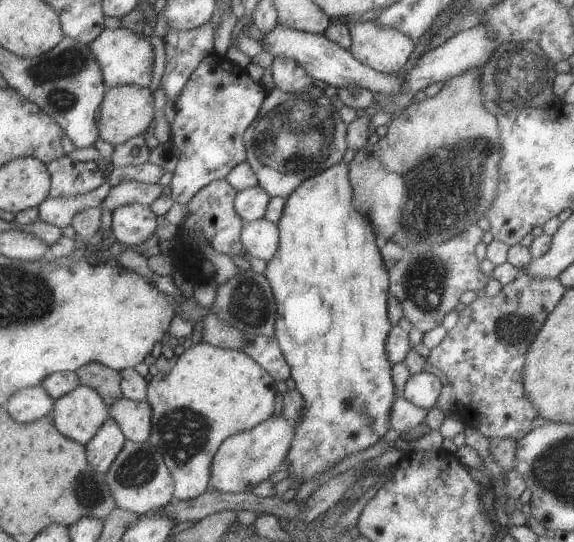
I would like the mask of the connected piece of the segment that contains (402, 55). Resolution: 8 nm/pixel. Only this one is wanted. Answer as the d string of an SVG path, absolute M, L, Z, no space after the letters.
M373 21L351 23L348 30L351 55L357 62L375 70L377 75L398 74L416 45L405 34Z

